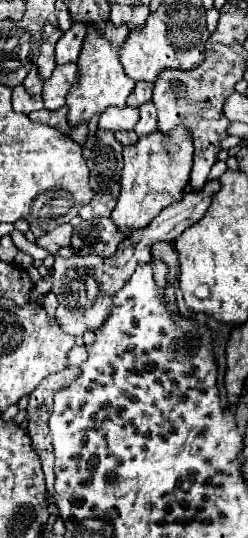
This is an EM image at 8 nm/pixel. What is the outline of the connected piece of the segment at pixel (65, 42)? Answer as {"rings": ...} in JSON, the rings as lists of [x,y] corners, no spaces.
{"rings":[[[74,23],[66,33],[56,43],[56,63],[76,63],[82,51],[86,39],[86,25],[84,23]]]}

